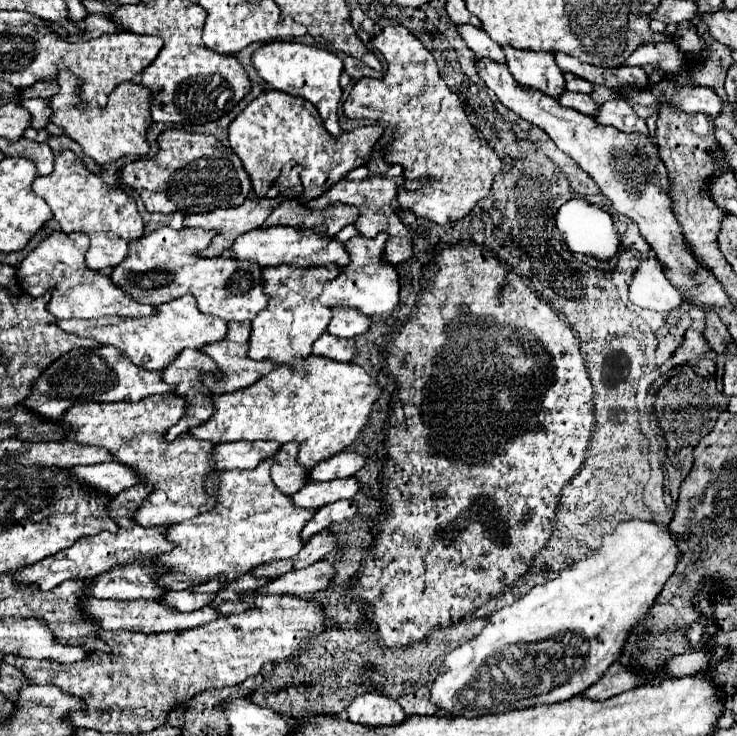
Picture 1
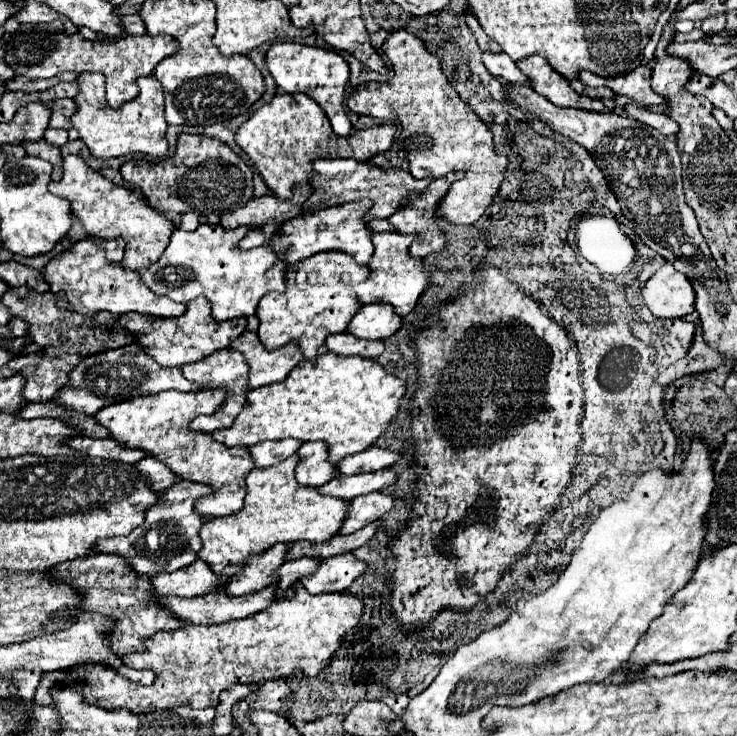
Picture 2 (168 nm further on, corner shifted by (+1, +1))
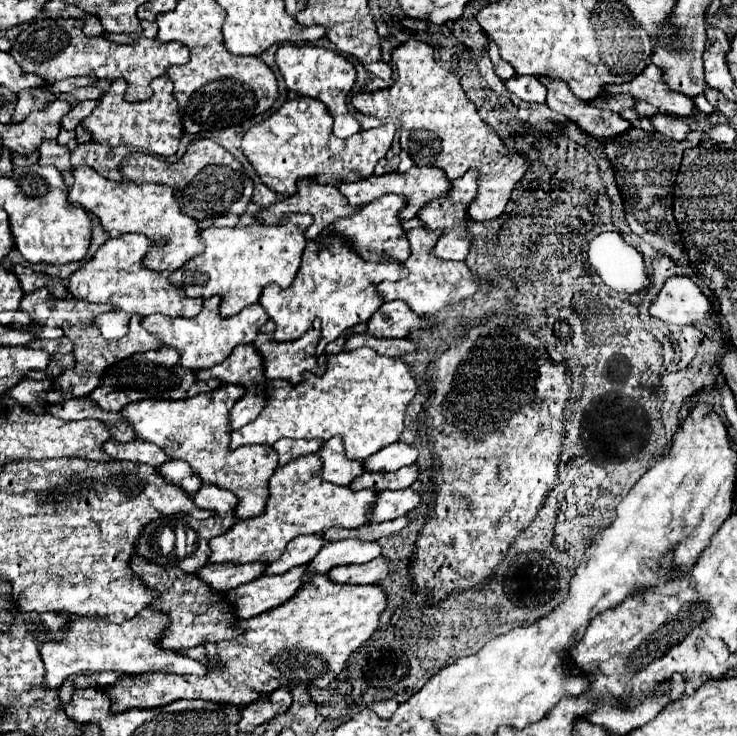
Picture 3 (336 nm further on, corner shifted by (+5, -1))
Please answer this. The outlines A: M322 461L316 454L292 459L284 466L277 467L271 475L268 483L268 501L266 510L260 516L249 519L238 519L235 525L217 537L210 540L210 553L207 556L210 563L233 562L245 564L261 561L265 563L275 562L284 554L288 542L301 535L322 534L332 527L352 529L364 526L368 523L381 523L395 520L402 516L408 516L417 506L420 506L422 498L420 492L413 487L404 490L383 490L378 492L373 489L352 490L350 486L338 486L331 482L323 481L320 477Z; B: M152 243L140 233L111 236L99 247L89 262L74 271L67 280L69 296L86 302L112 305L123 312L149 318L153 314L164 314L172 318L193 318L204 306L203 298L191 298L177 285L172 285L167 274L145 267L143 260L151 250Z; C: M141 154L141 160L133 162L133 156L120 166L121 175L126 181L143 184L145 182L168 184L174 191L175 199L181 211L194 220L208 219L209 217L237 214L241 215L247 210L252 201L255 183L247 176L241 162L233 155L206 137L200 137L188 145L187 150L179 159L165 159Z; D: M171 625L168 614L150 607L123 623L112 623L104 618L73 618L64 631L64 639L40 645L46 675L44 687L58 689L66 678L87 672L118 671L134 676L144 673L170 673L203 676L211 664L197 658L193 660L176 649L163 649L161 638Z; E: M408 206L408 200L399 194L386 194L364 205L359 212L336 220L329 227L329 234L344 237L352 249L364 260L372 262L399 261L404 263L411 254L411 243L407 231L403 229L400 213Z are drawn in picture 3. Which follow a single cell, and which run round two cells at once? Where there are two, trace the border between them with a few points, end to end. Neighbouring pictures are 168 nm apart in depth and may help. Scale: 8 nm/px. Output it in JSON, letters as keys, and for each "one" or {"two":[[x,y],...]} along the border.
{"A":{"two":[[378,492],[371,506],[370,522]]},"B":"one","C":"one","D":"one","E":"one"}

